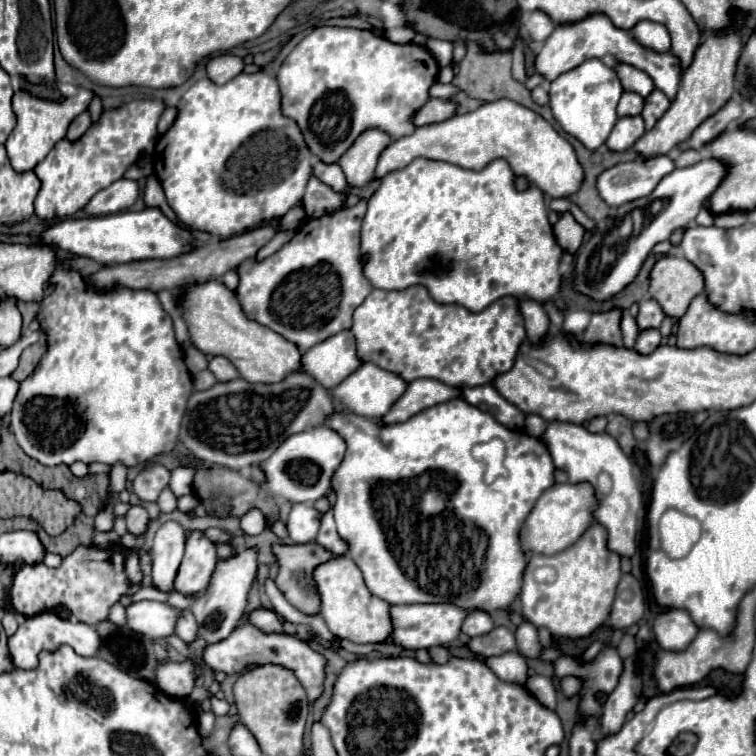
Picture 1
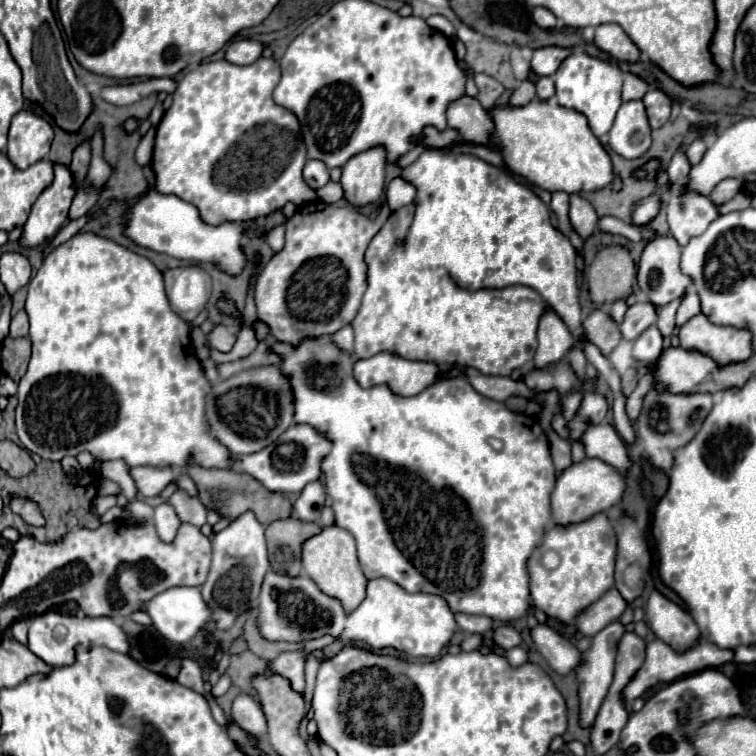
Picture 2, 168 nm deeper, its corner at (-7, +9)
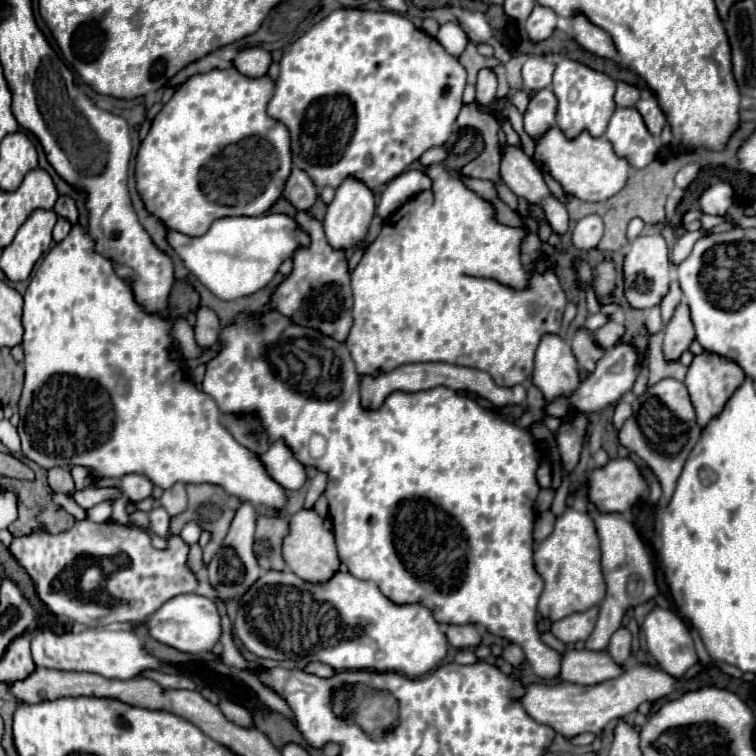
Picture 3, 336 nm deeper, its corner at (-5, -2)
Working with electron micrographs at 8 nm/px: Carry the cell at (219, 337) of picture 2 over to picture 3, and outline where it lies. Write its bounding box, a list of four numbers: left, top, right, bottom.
[196,307,220,349]

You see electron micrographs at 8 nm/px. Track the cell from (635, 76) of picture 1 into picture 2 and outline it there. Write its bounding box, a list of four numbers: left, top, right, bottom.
[594,24,640,62]

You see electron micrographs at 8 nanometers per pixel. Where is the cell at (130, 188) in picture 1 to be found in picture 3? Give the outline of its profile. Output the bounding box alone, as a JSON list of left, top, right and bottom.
[54,217,72,241]

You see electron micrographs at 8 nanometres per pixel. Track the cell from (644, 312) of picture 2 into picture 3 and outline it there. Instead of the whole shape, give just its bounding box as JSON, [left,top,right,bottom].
[594,321,626,349]

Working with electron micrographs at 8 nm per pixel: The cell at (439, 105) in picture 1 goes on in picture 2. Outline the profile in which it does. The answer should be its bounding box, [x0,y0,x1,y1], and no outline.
[448,96,496,144]

